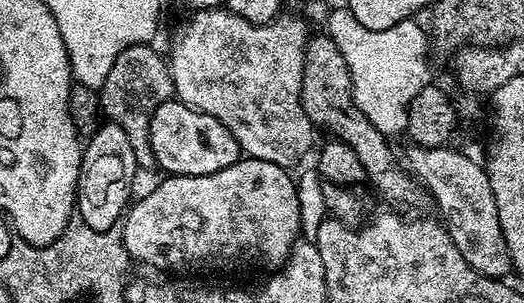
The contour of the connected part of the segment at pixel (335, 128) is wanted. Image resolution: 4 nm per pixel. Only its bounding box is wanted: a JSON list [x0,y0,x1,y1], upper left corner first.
[301,31,423,205]

